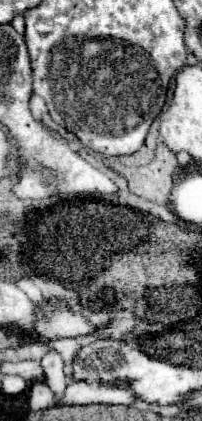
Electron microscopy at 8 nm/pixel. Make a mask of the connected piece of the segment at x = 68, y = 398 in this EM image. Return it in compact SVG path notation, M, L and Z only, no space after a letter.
M76 382L76 388L66 388L60 404L132 404L134 394L120 386L96 386L88 382Z

